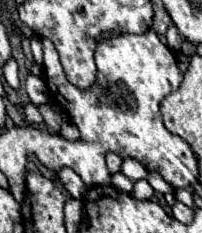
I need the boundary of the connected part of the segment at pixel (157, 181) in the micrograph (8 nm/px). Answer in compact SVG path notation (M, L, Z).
M150 173L148 175L148 183L152 185L154 191L158 193L172 193L172 187L168 187L168 183L164 183L164 179L158 173Z

